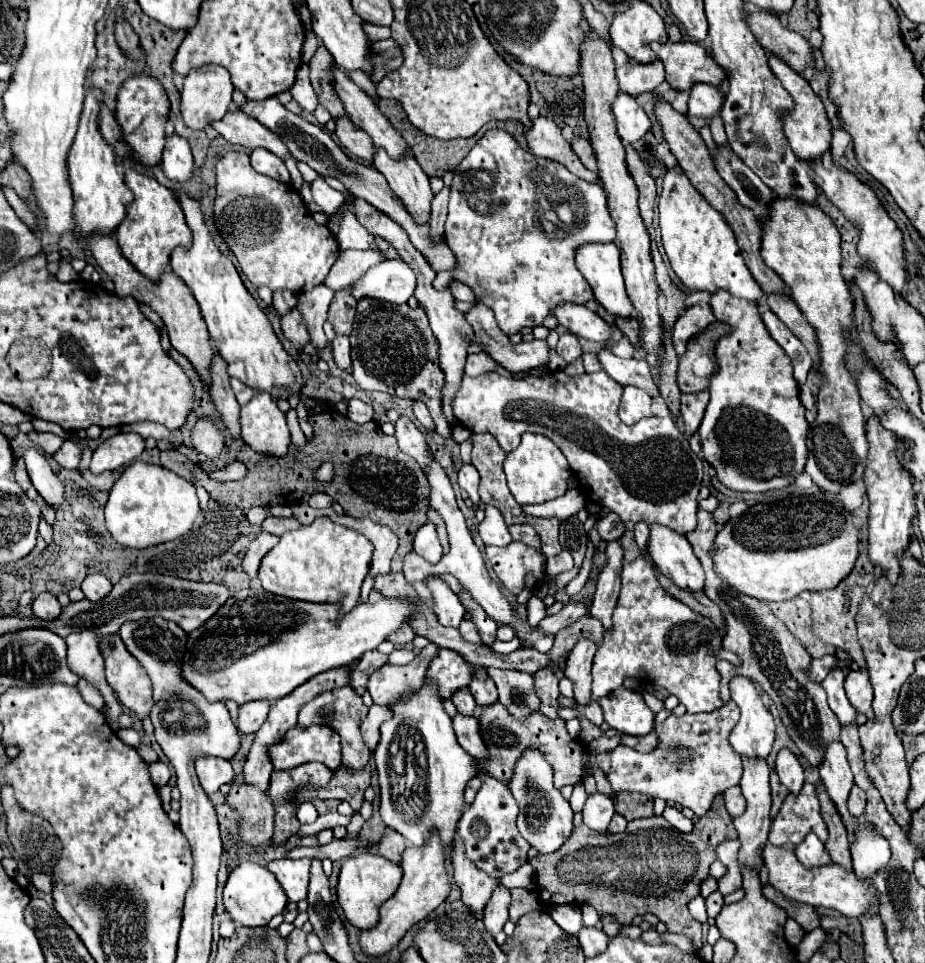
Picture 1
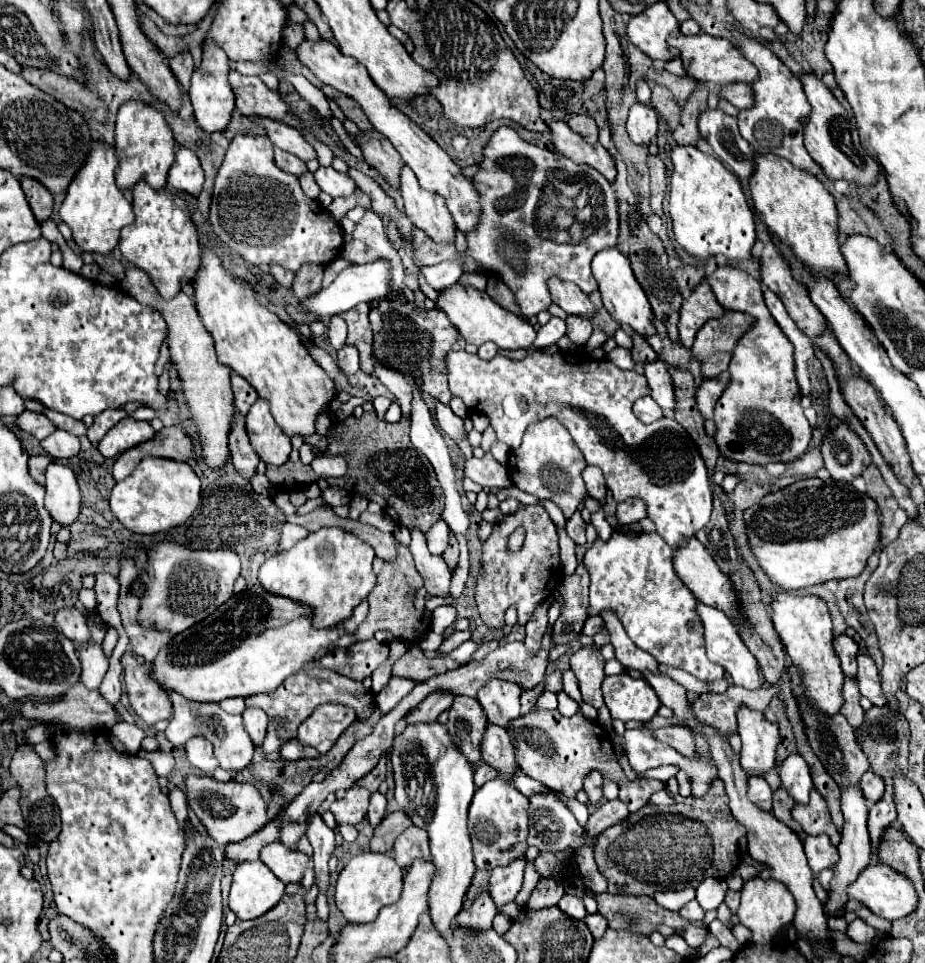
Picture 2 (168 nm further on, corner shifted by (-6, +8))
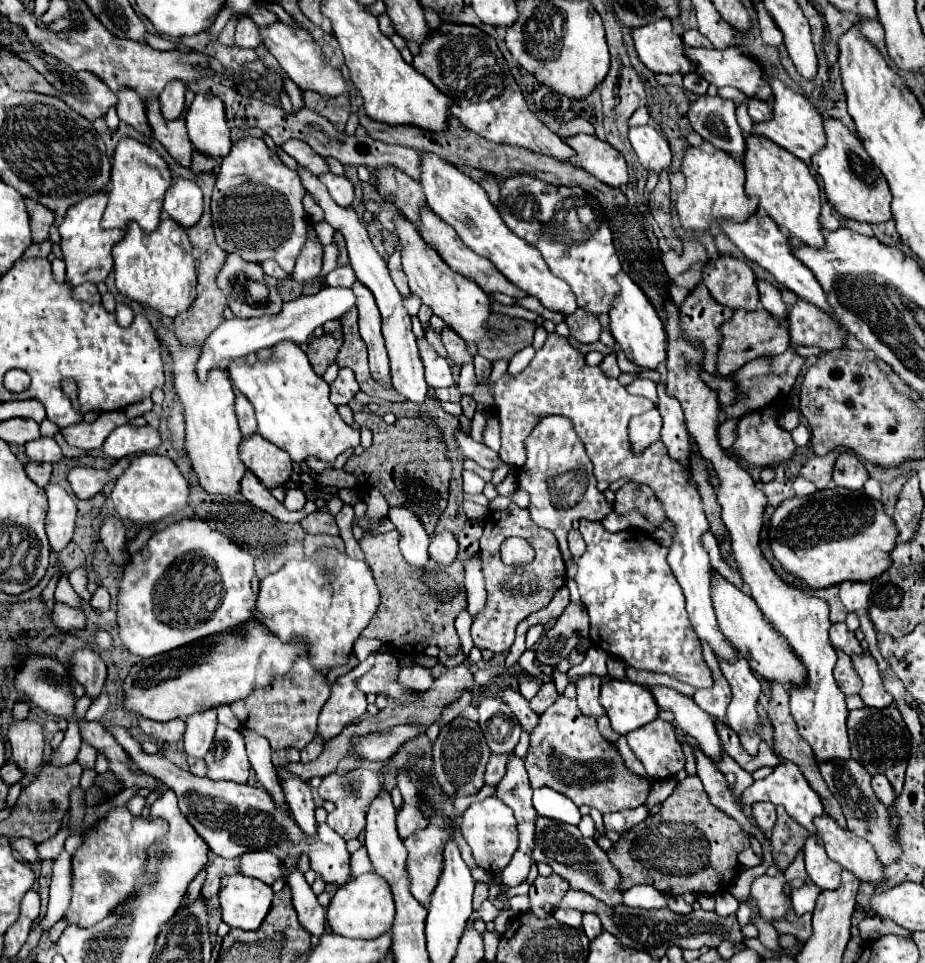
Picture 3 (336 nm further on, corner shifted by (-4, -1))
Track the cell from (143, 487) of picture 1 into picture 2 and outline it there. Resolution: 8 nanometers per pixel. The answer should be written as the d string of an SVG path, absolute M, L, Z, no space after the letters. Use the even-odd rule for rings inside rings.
M145 457L129 477L125 477L113 487L109 503L119 523L131 533L139 535L165 533L173 527L183 525L199 507L201 481L187 463L183 465L171 459Z

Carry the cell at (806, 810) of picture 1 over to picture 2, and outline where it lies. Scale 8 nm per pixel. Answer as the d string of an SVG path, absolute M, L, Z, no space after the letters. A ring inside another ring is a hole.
M817 789L811 791L811 801L807 805L797 803L791 809L791 817L803 827L805 835L827 833L831 837L831 843L839 845L841 835L835 829L835 825L833 825L833 821L829 817L829 811L827 811L827 803L825 803L825 799L821 797L821 793Z

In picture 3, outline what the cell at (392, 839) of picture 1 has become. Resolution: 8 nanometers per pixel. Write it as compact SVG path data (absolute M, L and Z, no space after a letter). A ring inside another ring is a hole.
M429 824L429 828L425 828L421 832L415 832L415 834L405 838L405 846L409 850L407 870L409 870L409 878L411 878L411 892L425 908L429 908L431 894L433 894L433 890L435 890L435 886L441 878L441 872L443 872L445 840L449 840L449 832L441 826L437 826L437 824Z

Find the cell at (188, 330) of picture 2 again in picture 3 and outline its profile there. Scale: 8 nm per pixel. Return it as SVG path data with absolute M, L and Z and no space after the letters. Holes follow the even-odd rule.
M165 324L159 326L159 336L169 346L171 356L173 356L173 382L185 410L185 426L187 426L185 450L191 460L193 472L197 474L197 482L209 494L235 496L241 490L245 466L241 464L239 454L237 454L239 452L237 448L241 444L241 432L239 432L235 410L233 410L233 404L235 404L233 384L229 376L221 370L213 370L209 374L209 380L201 384L195 376L199 346L197 348L181 346L181 342Z

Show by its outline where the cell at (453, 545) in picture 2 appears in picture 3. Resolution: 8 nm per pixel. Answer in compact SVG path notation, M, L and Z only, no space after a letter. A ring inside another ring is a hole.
M397 530L377 536L365 536L359 542L359 546L367 556L377 588L381 592L379 608L361 636L377 638L385 646L401 654L419 654L427 646L439 646L449 656L455 656L457 650L461 648L461 642L453 624L457 614L463 608L467 608L467 596L463 586L463 564L459 560L455 560L449 566L429 564L427 568L423 568L421 576L421 584L427 590L415 590L415 568L405 562L399 550Z

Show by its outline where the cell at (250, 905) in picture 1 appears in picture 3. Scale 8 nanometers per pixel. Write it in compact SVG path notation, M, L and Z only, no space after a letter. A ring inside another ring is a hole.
M241 874L221 878L221 918L231 928L237 926L243 930L257 930L271 908L271 900L271 886L265 886L257 878L247 878Z

